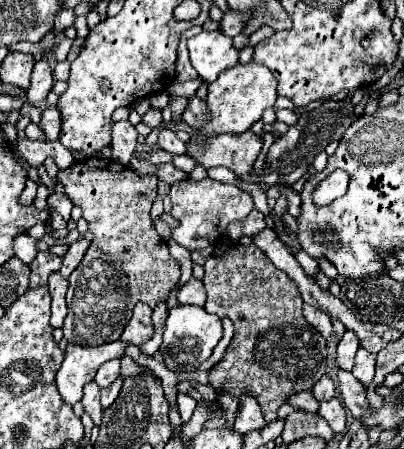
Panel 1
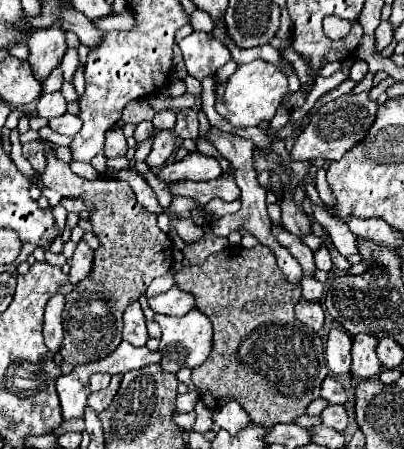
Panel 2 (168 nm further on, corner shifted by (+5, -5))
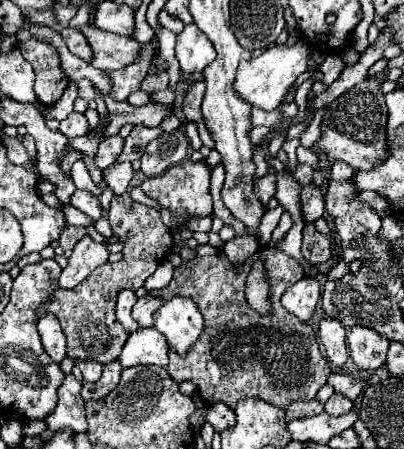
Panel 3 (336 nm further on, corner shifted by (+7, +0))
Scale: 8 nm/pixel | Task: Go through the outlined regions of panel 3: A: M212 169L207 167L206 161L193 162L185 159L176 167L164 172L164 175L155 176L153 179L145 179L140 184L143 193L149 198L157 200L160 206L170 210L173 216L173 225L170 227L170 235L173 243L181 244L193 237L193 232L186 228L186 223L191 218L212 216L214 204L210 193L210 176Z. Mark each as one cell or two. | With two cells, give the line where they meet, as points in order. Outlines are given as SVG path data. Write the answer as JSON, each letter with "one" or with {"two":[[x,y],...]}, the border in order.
{"A":"one"}

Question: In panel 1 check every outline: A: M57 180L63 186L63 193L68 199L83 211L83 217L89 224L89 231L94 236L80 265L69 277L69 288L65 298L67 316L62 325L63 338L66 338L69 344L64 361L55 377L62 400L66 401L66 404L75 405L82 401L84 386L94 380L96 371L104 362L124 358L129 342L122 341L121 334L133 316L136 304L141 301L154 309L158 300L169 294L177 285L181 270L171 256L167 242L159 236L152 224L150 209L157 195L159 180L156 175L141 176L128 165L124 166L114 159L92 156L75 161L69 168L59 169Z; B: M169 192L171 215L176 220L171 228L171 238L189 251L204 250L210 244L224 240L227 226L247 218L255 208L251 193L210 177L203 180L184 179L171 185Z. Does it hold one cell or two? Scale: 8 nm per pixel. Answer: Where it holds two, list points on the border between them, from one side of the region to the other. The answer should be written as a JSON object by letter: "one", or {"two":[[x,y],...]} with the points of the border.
{"A":{"two":[[120,339],[92,346],[77,345],[75,343],[69,344]]},"B":"one"}

